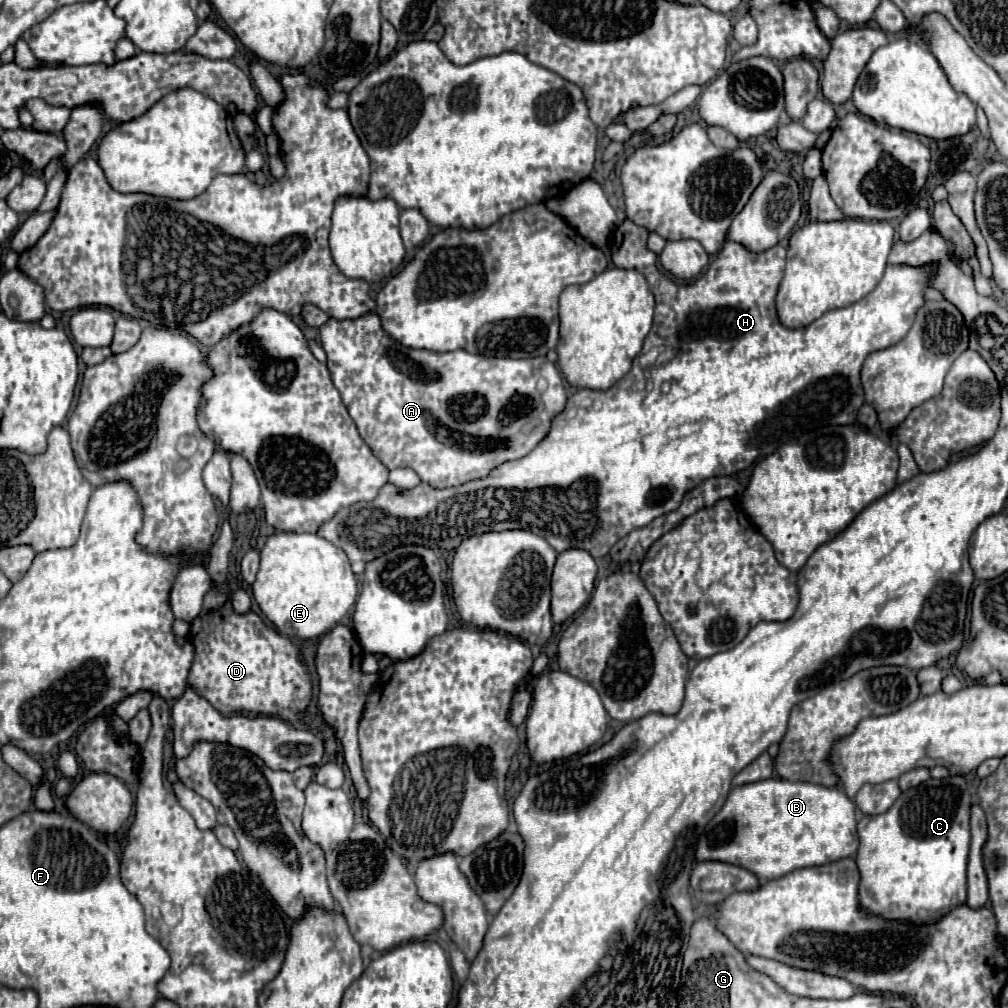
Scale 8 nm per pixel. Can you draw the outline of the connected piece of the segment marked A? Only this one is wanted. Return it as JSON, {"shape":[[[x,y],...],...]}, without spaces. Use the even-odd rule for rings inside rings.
{"shape":[[[367,312],[359,318],[353,320],[335,320],[331,318],[327,324],[321,326],[319,330],[321,336],[321,346],[323,350],[327,350],[327,368],[331,372],[331,380],[335,384],[335,388],[341,394],[343,404],[347,406],[351,418],[357,424],[357,430],[361,434],[361,438],[365,440],[365,444],[371,448],[371,452],[389,468],[413,468],[419,478],[435,488],[449,488],[449,486],[459,486],[465,484],[469,480],[477,480],[487,476],[487,472],[491,472],[491,468],[499,466],[501,462],[507,460],[517,460],[523,458],[525,454],[529,454],[539,440],[543,440],[543,436],[549,432],[549,424],[551,420],[565,408],[565,388],[563,388],[563,378],[557,370],[557,366],[553,362],[549,362],[547,358],[527,358],[527,360],[515,360],[515,358],[491,358],[491,356],[483,356],[483,354],[469,354],[467,350],[455,350],[455,352],[431,352],[431,350],[415,350],[415,348],[405,348],[403,344],[399,344],[397,340],[393,340],[381,326],[381,318],[377,312]]]}

